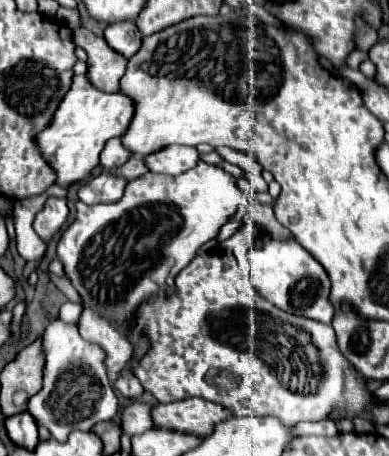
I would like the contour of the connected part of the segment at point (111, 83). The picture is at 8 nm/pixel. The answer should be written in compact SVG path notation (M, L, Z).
M84 27L74 29L72 37L74 43L82 47L88 55L88 81L104 93L116 93L118 81L126 71L126 59L118 57L102 37L94 35Z

